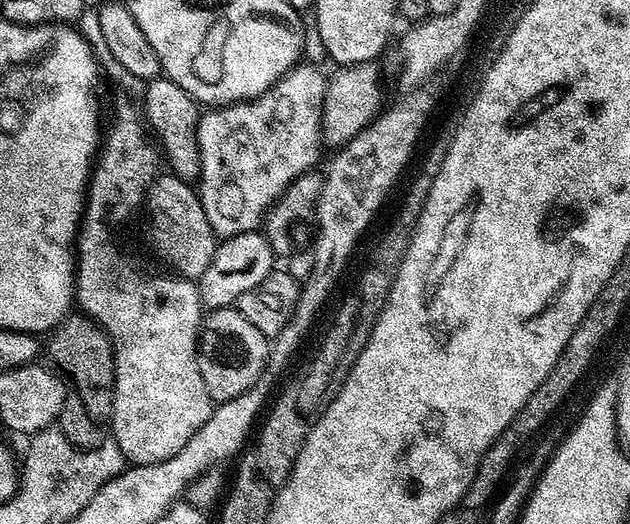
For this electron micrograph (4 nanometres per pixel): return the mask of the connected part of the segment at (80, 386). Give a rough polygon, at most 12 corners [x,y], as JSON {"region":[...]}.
{"region":[[69,314],[46,343],[51,366],[84,410],[64,435],[105,442],[116,353],[100,324]]}

